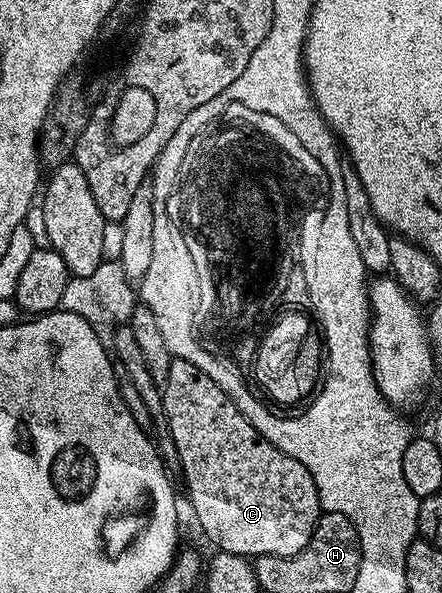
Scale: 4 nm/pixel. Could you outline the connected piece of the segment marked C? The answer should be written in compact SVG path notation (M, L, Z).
M176 358L171 362L161 404L165 407L169 436L175 442L175 450L179 450L179 475L185 479L184 491L199 514L204 539L210 540L214 549L246 558L294 556L302 552L323 511L307 466L271 446L225 391L191 362Z

